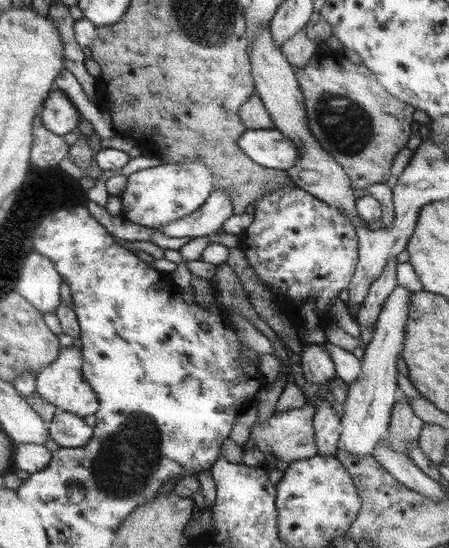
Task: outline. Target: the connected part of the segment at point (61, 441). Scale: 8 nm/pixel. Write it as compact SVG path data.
M58 409L47 426L49 437L59 447L82 448L93 437L94 428L87 425L84 417Z

